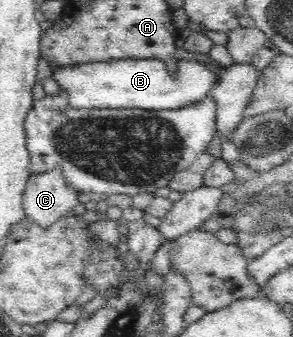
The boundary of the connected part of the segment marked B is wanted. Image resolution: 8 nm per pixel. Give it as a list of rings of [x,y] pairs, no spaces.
[[[158,58],[120,59],[108,62],[78,64],[64,68],[52,68],[52,80],[61,86],[63,94],[68,96],[68,103],[73,109],[144,109],[145,111],[161,111],[190,106],[208,98],[210,90],[219,82],[223,72],[215,72],[211,66],[196,60],[180,60],[178,72],[169,74],[166,64]]]

